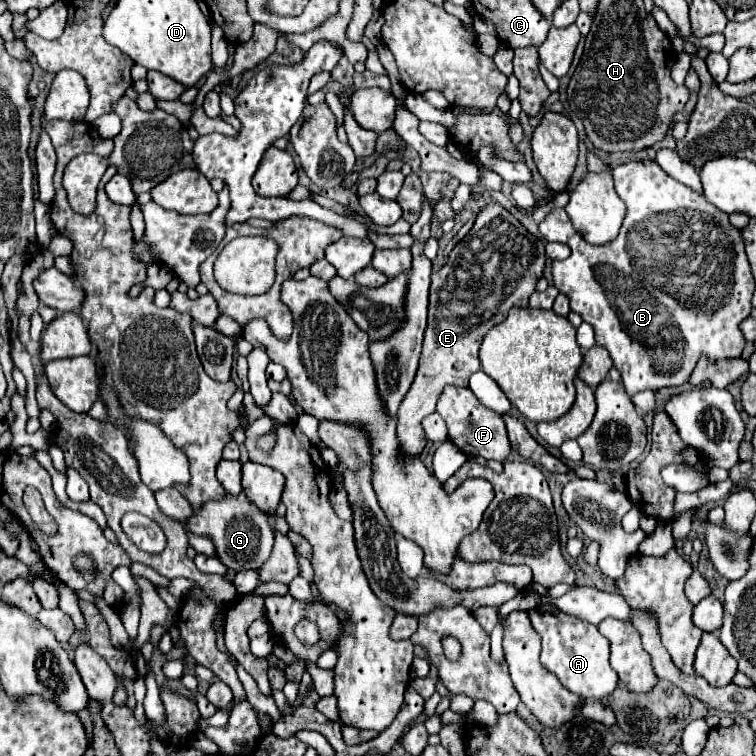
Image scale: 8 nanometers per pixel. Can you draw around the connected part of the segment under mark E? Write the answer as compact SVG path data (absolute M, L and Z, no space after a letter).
M491 202L481 208L473 230L453 248L447 264L439 270L433 272L431 276L431 294L429 294L429 324L425 330L425 340L423 340L423 352L417 368L417 376L405 396L405 400L399 406L397 418L397 436L407 454L419 454L425 444L427 436L423 434L421 420L429 414L435 412L435 404L443 392L445 386L469 386L469 376L481 368L479 364L479 346L483 336L503 322L513 306L519 308L529 308L529 296L535 292L535 282L543 276L545 268L545 244L543 240L535 238L529 234L523 224L507 212L499 202Z

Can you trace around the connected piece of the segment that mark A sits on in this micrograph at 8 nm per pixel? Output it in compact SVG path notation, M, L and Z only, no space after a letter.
M535 606L529 610L529 616L543 640L541 662L547 670L557 674L563 686L585 700L601 700L617 688L617 674L609 666L609 642L595 624L563 614L553 606Z

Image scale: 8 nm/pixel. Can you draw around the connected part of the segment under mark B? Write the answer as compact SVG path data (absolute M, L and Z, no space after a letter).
M645 160L645 162L627 162L621 164L617 168L613 168L613 178L615 178L615 190L619 194L619 198L625 202L627 212L623 218L623 226L619 230L619 236L615 238L615 242L603 244L603 246L593 246L589 242L585 242L577 230L573 228L571 220L567 218L567 212L563 208L555 208L541 224L539 230L545 236L545 240L561 240L571 248L571 256L567 260L559 260L553 262L551 274L553 274L553 282L555 286L569 296L569 306L573 312L577 312L583 322L591 324L595 330L595 342L603 348L609 350L613 366L621 372L621 380L625 390L659 390L659 388L667 388L667 386L683 386L689 382L689 376L695 368L695 362L699 360L701 352L705 352L709 358L719 360L719 358L739 358L741 350L745 346L743 334L739 330L739 324L743 318L749 316L751 312L751 296L755 290L755 280L743 250L743 238L741 232L737 228L733 228L727 220L727 214L717 210L715 206L711 206L703 196L699 196L697 192L693 192L691 188L687 188L685 184L681 184L679 180L671 178L657 162L653 160Z

